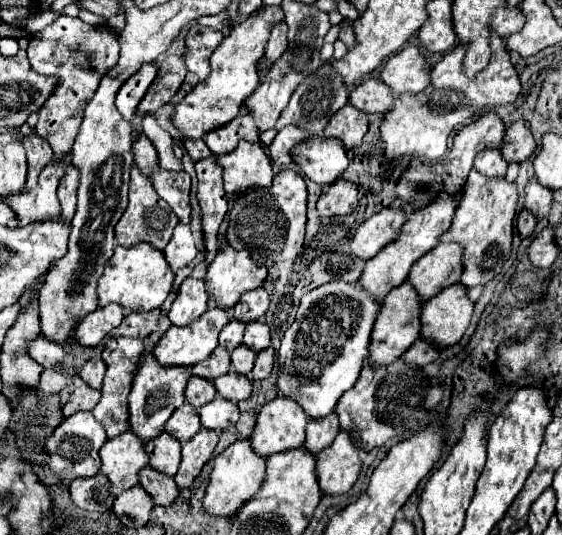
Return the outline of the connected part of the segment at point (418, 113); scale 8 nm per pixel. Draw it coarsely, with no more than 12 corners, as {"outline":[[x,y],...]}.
{"outline":[[500,35],[488,67],[464,75],[466,43],[430,87],[400,95],[380,137],[390,159],[428,163],[456,125],[516,101],[520,79]]}

